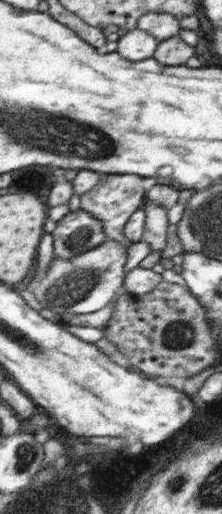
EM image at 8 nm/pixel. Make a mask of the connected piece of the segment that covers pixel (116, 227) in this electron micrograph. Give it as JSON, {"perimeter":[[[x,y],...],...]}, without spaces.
{"perimeter":[[[107,174],[106,179],[98,179],[98,183],[88,193],[79,197],[79,209],[90,213],[103,224],[104,235],[108,235],[108,241],[116,241],[128,249],[131,243],[130,240],[126,240],[123,230],[131,215],[142,207],[142,203],[146,200],[146,193],[142,188],[142,177],[138,175]]]}

